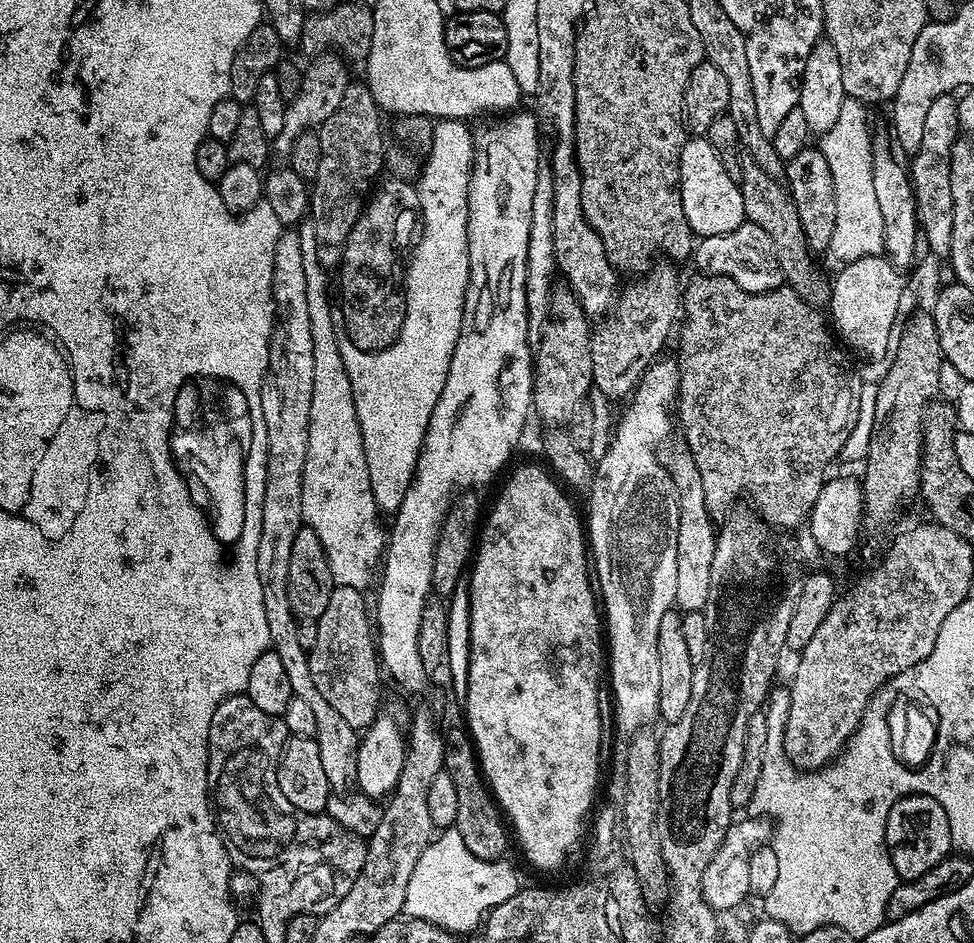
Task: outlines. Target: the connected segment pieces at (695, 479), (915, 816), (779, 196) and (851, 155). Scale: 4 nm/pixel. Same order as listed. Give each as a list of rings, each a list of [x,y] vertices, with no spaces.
[[[685,462],[680,469],[675,469],[674,479],[676,482],[676,491],[680,497],[680,525],[678,526],[678,590],[676,591],[675,607],[679,609],[681,613],[699,612],[707,609],[708,599],[711,601],[714,596],[711,563],[714,559],[714,550],[716,549],[717,529],[715,527],[712,528],[714,518],[708,513],[706,498],[702,494],[702,478],[695,464]]]
[[[911,795],[896,800],[886,818],[884,845],[901,881],[916,880],[926,870],[934,870],[953,851],[952,831],[946,810],[932,796]]]
[[[749,158],[740,161],[738,183],[745,206],[747,223],[762,226],[766,230],[766,234],[770,234],[776,247],[780,271],[784,273],[787,287],[800,295],[808,304],[827,305],[832,285],[829,277],[824,277],[823,270],[816,265],[817,257],[810,251],[808,242],[802,234],[802,226],[798,222],[798,214],[795,206],[792,205],[792,198],[787,187],[779,179],[766,174],[761,166],[756,165]]]
[[[846,98],[834,126],[819,137],[818,147],[830,162],[830,174],[834,174],[834,198],[838,202],[838,218],[834,218],[834,234],[830,238],[828,252],[841,265],[855,259],[881,255],[884,252],[882,234],[882,209],[874,194],[874,170],[872,169],[873,129],[868,129],[869,109],[859,100]]]

